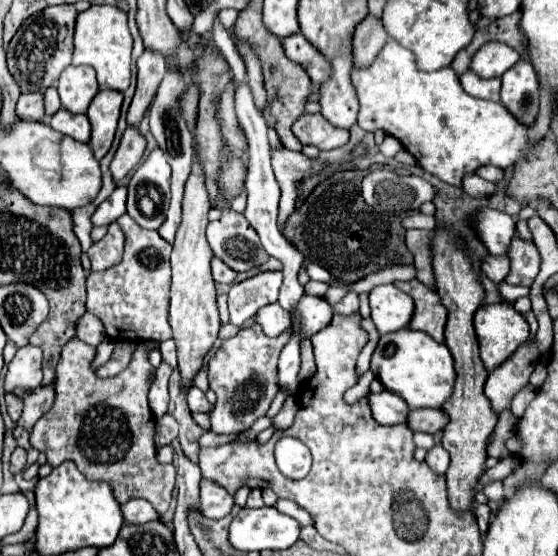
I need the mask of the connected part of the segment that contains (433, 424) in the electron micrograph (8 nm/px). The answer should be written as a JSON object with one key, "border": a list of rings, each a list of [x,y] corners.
{"border":[[[418,408],[410,410],[408,428],[412,432],[428,432],[434,434],[448,424],[448,414],[442,408]]]}

